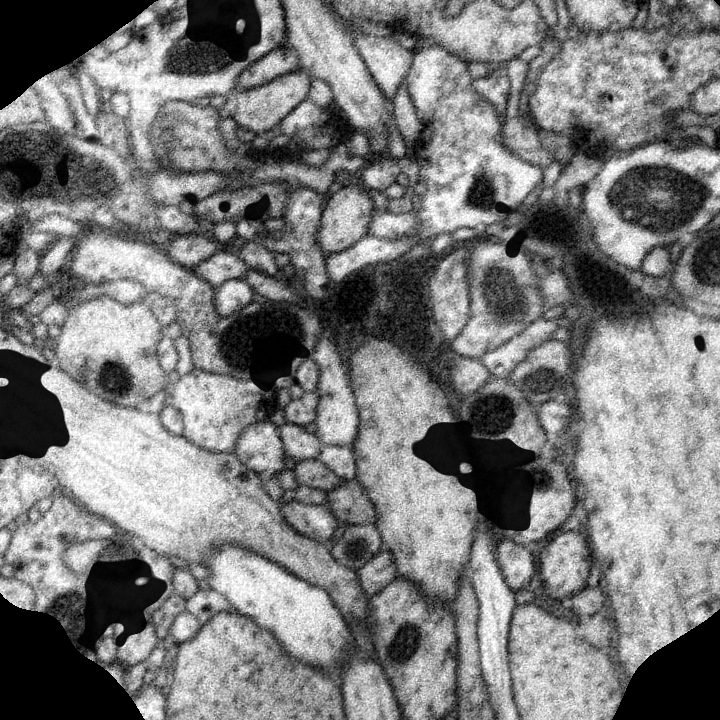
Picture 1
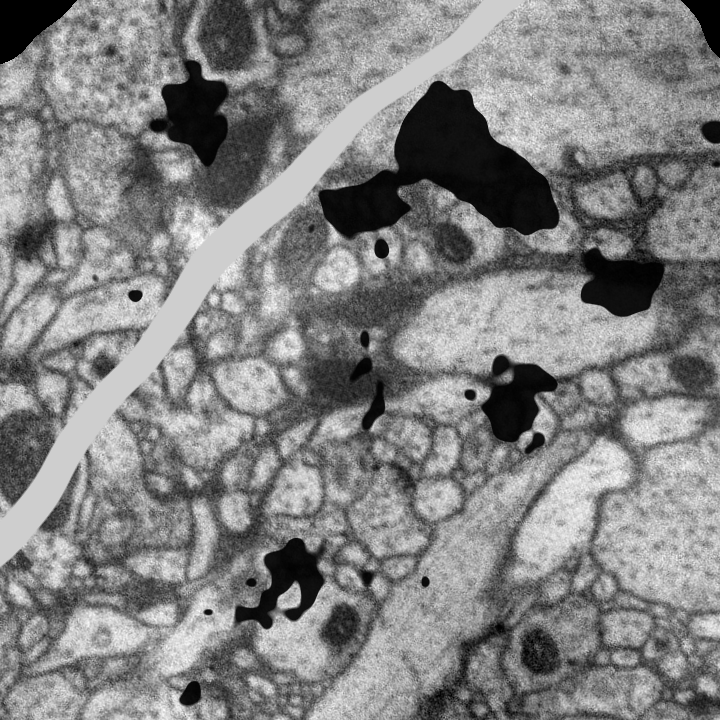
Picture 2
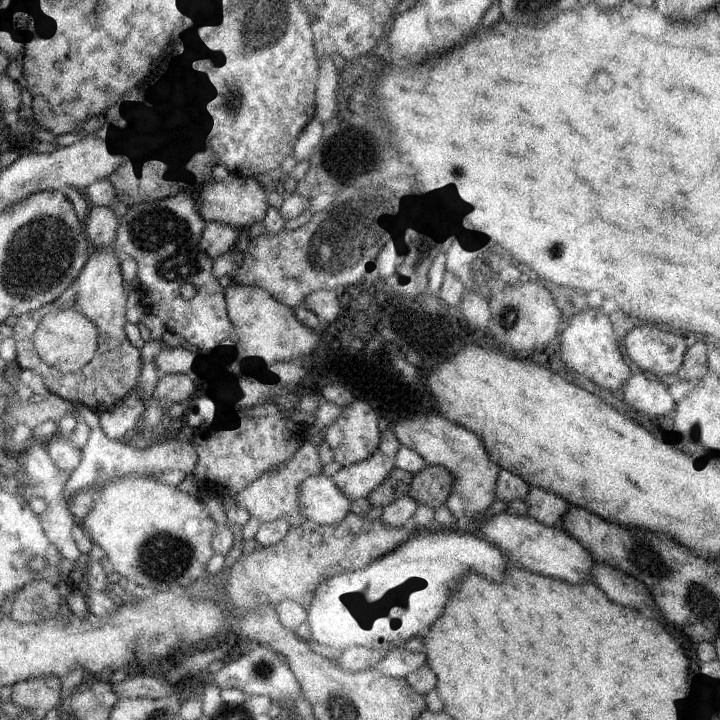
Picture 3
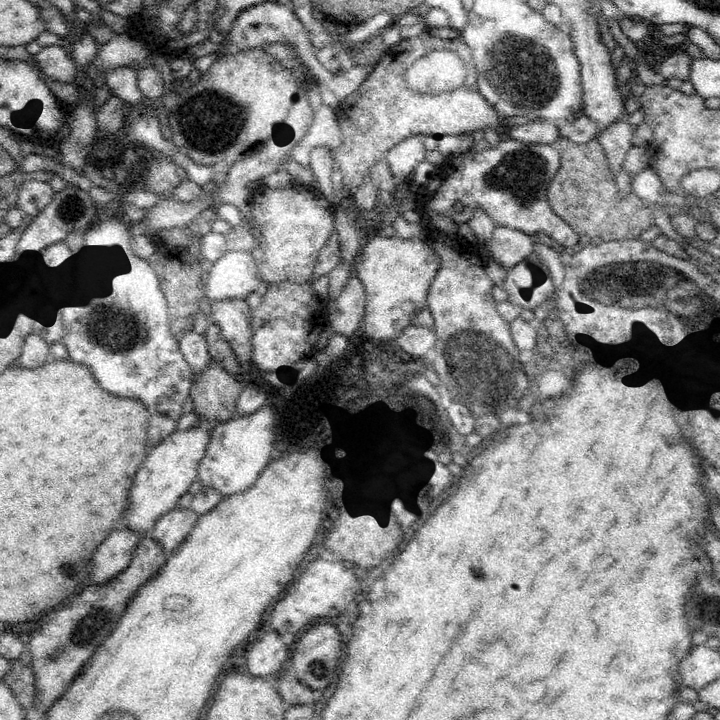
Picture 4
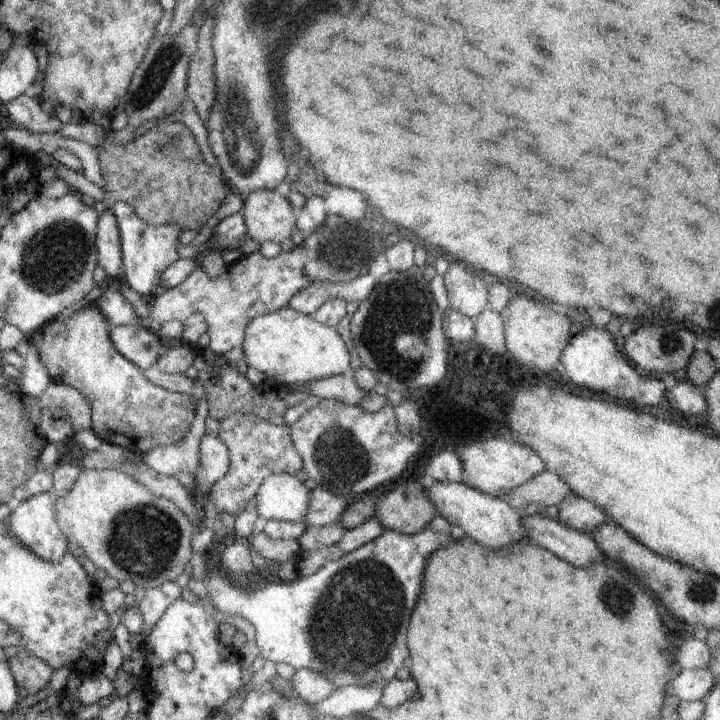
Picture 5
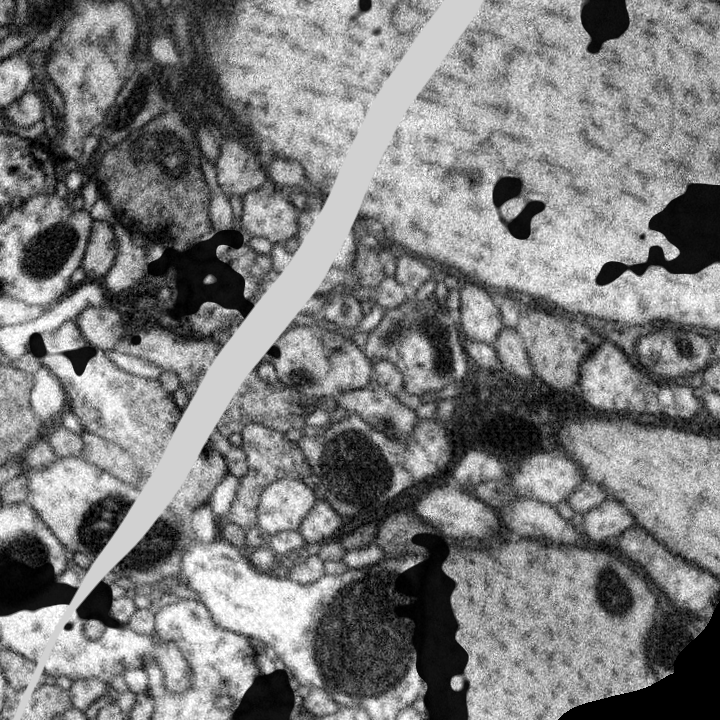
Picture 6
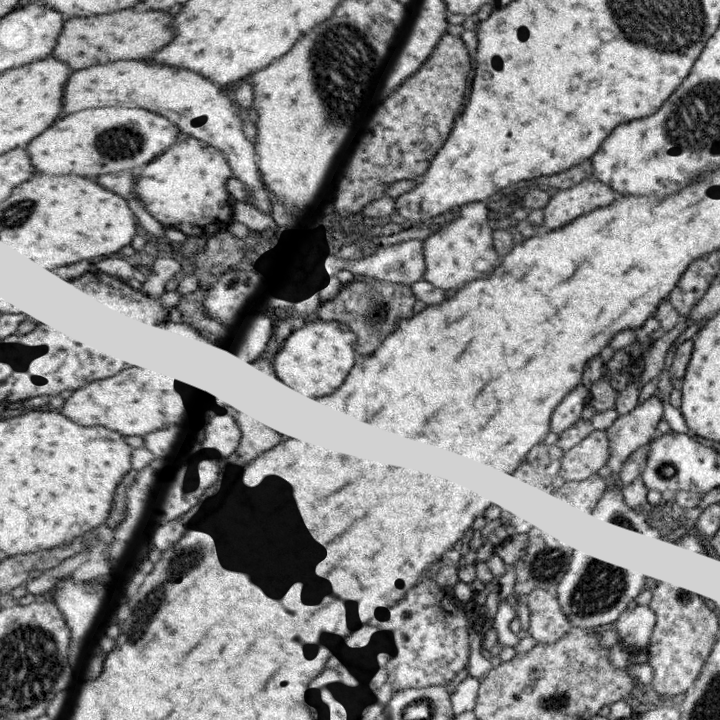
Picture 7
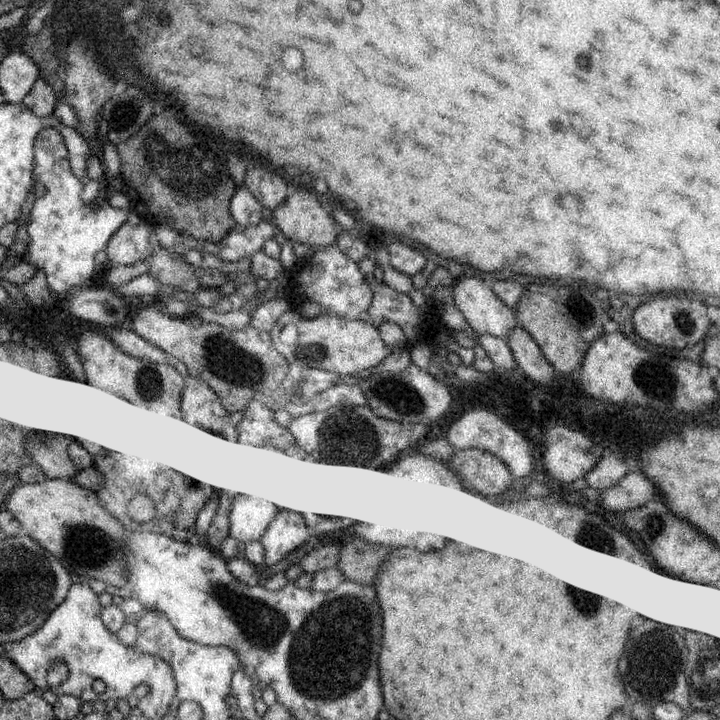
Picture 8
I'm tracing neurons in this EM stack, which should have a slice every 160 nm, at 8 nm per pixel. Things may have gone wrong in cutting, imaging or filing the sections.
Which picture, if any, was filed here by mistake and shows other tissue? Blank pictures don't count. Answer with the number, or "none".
7

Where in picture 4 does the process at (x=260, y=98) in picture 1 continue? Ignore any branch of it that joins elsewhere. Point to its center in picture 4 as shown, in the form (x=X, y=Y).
(x=384, y=110)

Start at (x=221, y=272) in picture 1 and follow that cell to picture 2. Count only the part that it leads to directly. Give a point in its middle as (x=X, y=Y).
(x=266, y=464)

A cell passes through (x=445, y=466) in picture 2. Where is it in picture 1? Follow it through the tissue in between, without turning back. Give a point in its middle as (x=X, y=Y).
(x=298, y=442)

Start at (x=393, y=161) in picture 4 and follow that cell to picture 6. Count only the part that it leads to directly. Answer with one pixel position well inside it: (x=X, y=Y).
(x=101, y=326)

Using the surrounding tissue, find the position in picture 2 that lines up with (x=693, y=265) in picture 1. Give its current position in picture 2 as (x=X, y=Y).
(x=302, y=8)

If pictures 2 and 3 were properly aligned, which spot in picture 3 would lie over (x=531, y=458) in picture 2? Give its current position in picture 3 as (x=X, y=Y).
(x=441, y=520)

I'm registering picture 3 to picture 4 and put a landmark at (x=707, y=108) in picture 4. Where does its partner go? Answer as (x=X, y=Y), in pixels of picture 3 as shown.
(x=48, y=66)

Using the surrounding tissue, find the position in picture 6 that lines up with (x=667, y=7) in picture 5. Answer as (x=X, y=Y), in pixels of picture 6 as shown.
(x=677, y=13)

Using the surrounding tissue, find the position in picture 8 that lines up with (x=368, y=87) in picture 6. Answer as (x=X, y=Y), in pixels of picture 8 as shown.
(x=386, y=78)

